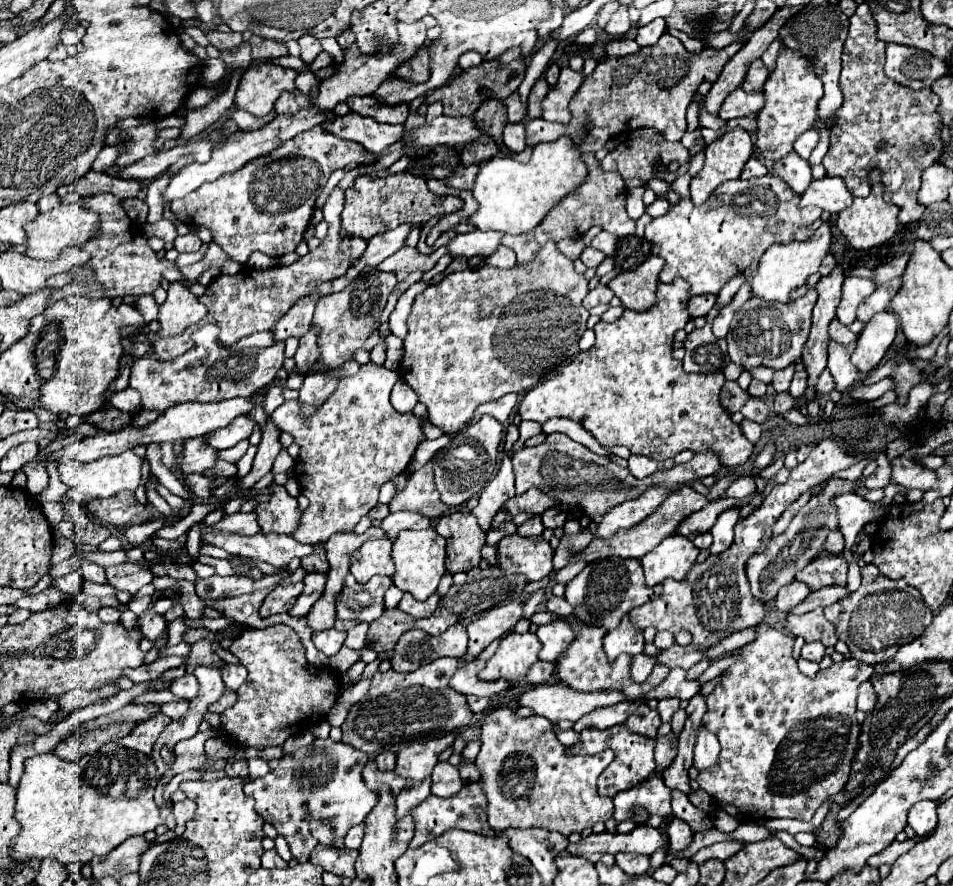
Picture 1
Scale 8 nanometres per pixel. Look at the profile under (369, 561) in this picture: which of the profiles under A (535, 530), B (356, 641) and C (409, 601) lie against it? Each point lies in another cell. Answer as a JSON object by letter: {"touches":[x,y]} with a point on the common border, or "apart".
{"A":"apart","B":"apart","C":"apart"}

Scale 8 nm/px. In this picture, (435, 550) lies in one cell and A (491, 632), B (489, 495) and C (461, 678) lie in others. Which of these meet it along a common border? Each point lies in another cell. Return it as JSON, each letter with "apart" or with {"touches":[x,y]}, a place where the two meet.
{"A":"apart","B":"apart","C":"apart"}

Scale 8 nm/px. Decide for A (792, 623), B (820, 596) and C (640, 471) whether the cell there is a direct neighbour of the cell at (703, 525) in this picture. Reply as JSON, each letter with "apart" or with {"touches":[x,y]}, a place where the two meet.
{"A":"apart","B":"apart","C":"apart"}

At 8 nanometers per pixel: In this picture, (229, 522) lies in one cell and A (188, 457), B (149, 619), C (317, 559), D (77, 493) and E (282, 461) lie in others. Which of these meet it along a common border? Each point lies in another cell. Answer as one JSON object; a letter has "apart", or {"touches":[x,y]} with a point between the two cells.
{"A":"apart","B":"apart","C":"apart","D":"apart","E":"apart"}

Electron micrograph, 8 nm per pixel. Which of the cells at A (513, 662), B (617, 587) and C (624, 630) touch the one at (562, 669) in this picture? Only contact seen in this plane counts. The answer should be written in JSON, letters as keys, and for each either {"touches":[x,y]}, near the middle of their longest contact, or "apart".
{"A":"apart","B":{"touches":[595,626]},"C":{"touches":[605,652]}}

